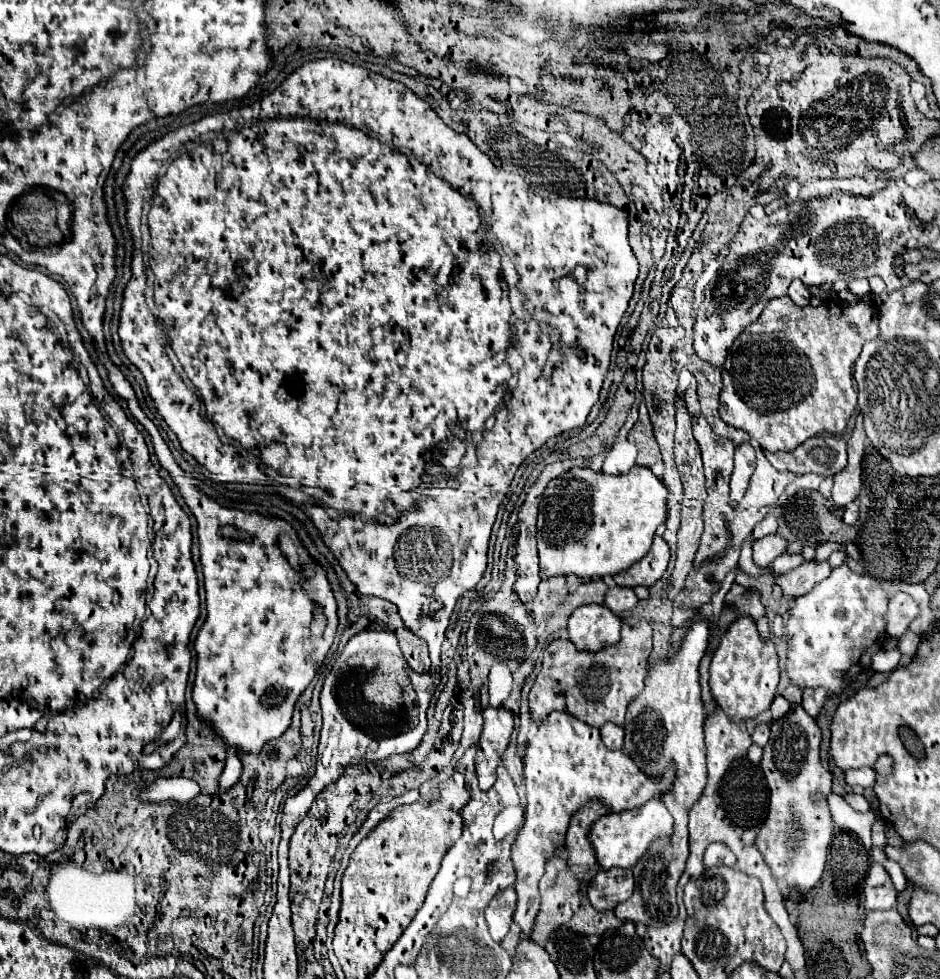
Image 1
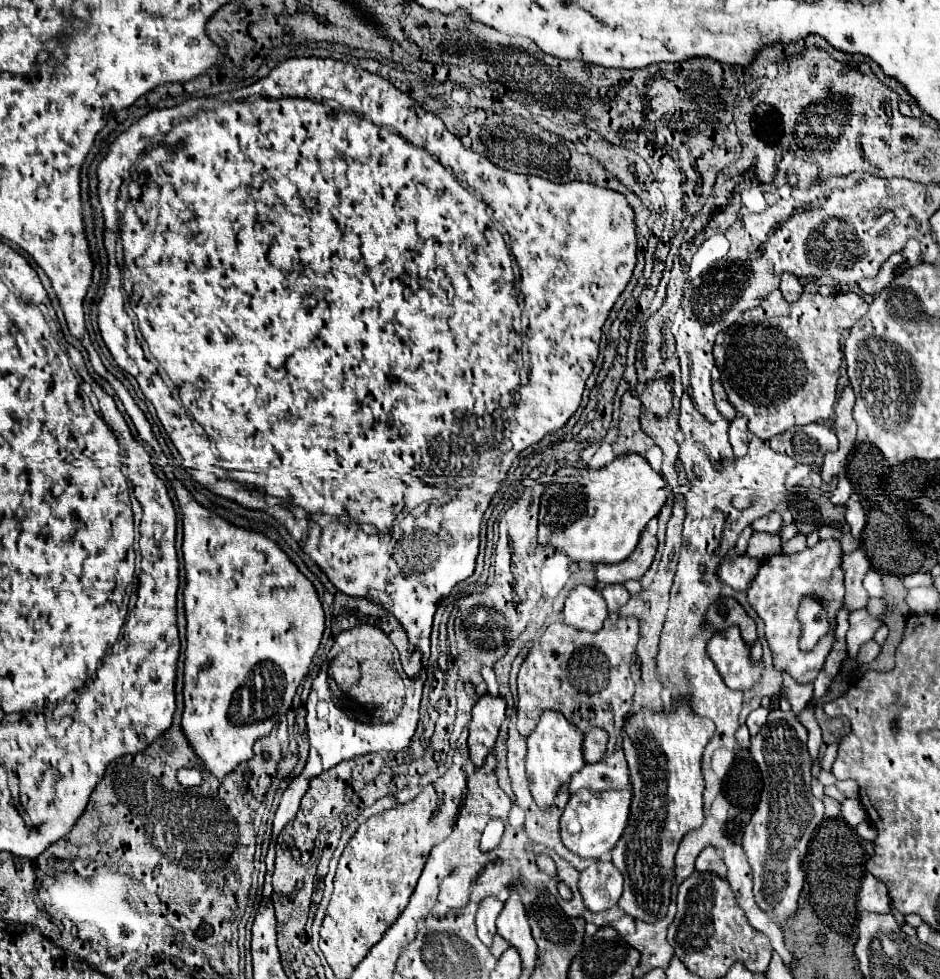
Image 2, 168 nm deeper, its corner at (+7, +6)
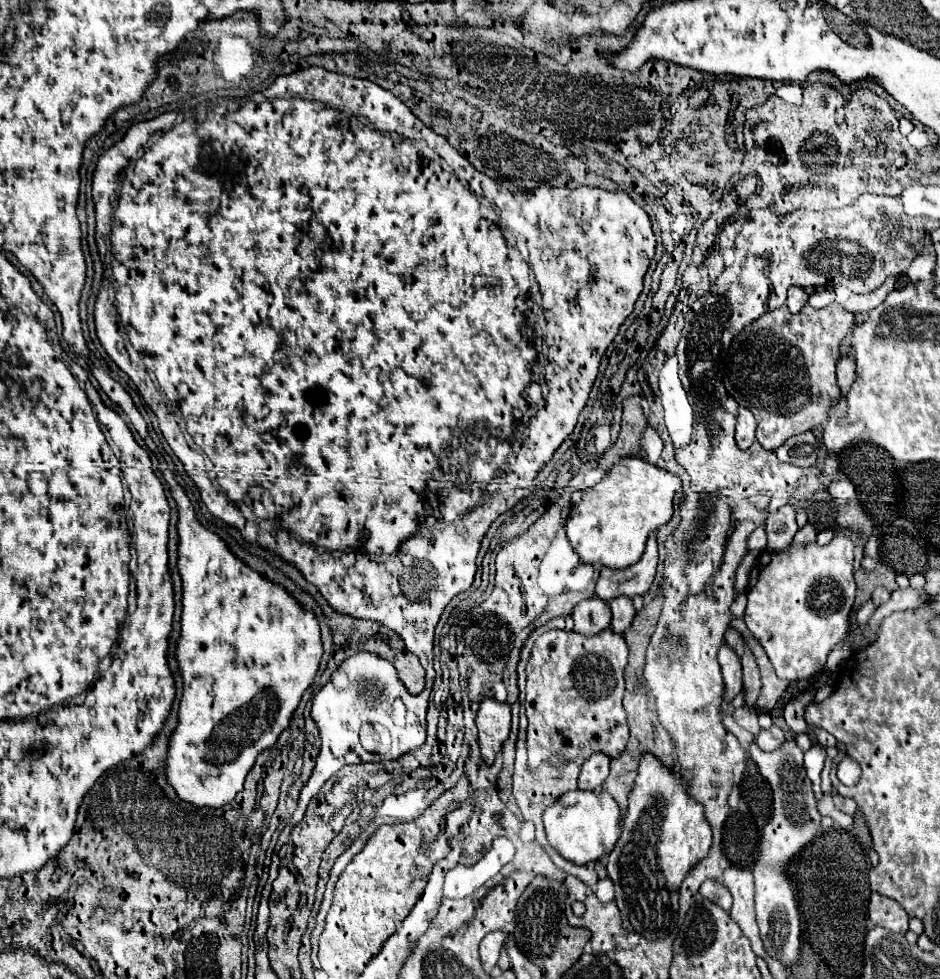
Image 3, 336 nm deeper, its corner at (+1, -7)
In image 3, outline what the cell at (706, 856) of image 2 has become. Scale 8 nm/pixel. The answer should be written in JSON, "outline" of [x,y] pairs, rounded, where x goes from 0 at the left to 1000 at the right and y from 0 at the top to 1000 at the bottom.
{"outline":[[[749,900],[747,906],[745,906],[745,914],[762,924],[766,924],[770,931],[777,931],[777,924],[779,924],[779,916],[774,912],[774,908],[762,900]]]}

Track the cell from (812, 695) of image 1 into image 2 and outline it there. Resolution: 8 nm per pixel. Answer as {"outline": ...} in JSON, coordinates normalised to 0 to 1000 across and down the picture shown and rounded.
{"outline":[[[872,552],[866,560],[857,560],[849,566],[823,566],[811,572],[804,590],[796,601],[796,613],[804,621],[806,629],[813,633],[815,652],[823,666],[823,680],[836,684],[849,699],[866,697],[874,678],[887,658],[887,648],[874,652],[874,656],[864,666],[853,666],[849,662],[851,637],[847,633],[847,621],[855,607],[868,607],[877,613],[881,629],[887,633],[898,613],[898,586],[894,580],[894,556],[889,552]]]}

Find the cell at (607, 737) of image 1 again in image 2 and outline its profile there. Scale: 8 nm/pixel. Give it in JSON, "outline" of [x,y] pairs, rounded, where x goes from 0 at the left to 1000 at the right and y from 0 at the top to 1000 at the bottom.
{"outline":[[[632,744],[632,746],[626,746],[623,752],[621,752],[621,772],[623,772],[623,778],[632,780],[640,774],[640,770],[645,768],[645,760],[647,760],[647,752],[640,744]]]}

